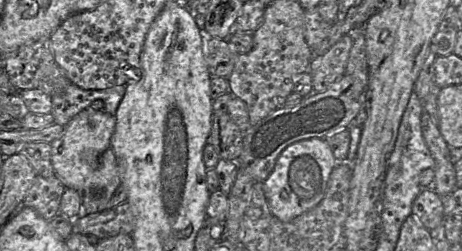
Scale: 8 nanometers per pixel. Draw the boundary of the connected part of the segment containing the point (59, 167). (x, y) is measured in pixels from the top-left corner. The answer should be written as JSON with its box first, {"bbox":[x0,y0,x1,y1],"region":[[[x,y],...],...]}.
{"bbox":[50,106,115,194],"region":[[[89,106],[71,119],[60,138],[50,143],[53,168],[65,189],[72,188],[82,194],[87,179],[98,167],[100,155],[111,148],[115,124],[115,116]]]}

